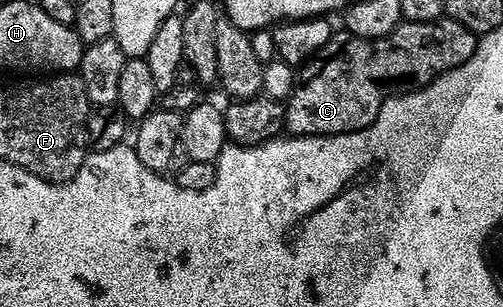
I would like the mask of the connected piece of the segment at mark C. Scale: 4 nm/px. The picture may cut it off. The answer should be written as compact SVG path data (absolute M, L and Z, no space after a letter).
M450 19L433 23L409 21L399 25L393 35L376 41L350 35L344 38L344 41L332 39L327 44L326 56L316 60L304 77L302 74L301 84L286 100L285 129L291 137L336 137L359 133L379 118L383 104L393 91L427 88L438 77L469 63L480 43L480 38L469 31L469 27L461 27L461 23Z

